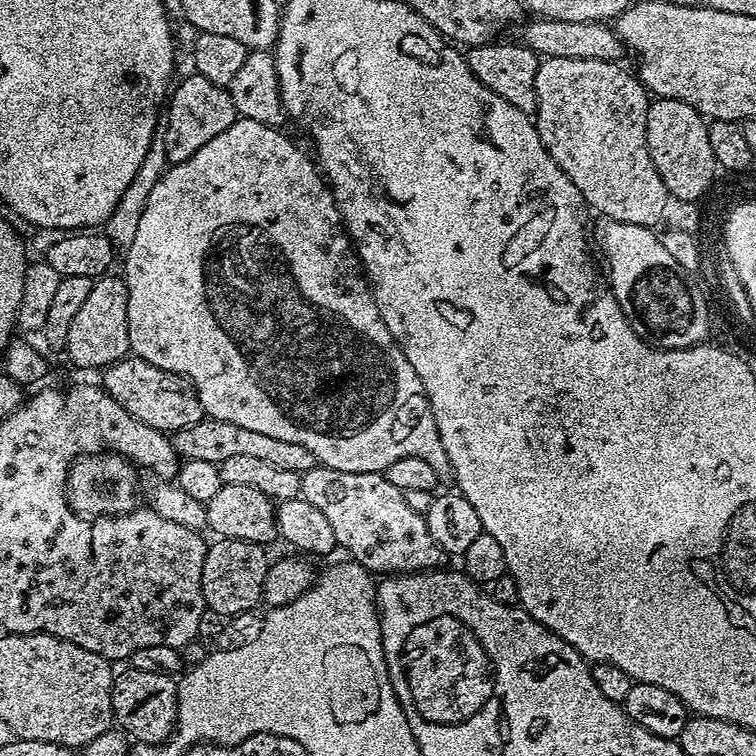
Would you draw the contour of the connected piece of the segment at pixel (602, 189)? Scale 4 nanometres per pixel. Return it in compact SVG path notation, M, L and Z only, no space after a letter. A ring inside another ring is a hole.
M549 56L541 59L540 69L536 75L536 110L534 113L534 123L540 140L546 146L546 150L550 154L550 158L554 158L554 162L558 162L558 166L570 178L570 182L574 182L574 186L578 186L578 190L582 194L585 205L589 209L592 208L601 217L617 220L618 222L630 222L634 226L642 226L643 228L655 229L656 223L664 216L664 211L668 208L670 197L666 186L662 182L662 178L658 174L658 170L654 166L654 162L650 158L650 150L648 149L648 139L646 138L646 118L648 117L648 105L650 103L649 93L643 84L635 75L632 76L626 69L620 68L619 63L610 60L587 60L586 58L554 58Z

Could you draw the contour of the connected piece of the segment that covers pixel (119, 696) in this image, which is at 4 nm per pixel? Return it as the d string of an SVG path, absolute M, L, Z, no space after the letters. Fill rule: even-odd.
M131 670L119 673L112 681L112 715L119 731L141 744L163 744L176 725L176 686L172 676Z

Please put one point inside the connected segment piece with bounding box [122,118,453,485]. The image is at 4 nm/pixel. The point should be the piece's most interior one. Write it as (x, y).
(241, 278)

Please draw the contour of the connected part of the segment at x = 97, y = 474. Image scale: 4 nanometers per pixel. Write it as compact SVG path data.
M89 452L87 456L72 461L68 469L68 480L64 490L68 498L68 507L77 516L95 518L98 516L124 516L135 512L138 507L136 499L140 496L140 480L137 469L131 460L118 456L114 452Z

